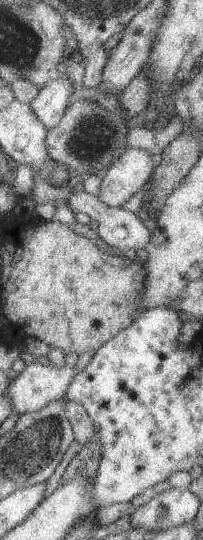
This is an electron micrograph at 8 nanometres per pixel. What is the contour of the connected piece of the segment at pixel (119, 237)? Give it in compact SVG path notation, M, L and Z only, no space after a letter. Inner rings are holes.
M85 191L70 194L66 202L75 214L82 212L98 221L98 237L118 253L132 255L148 246L150 230L129 210L106 206L100 198Z

